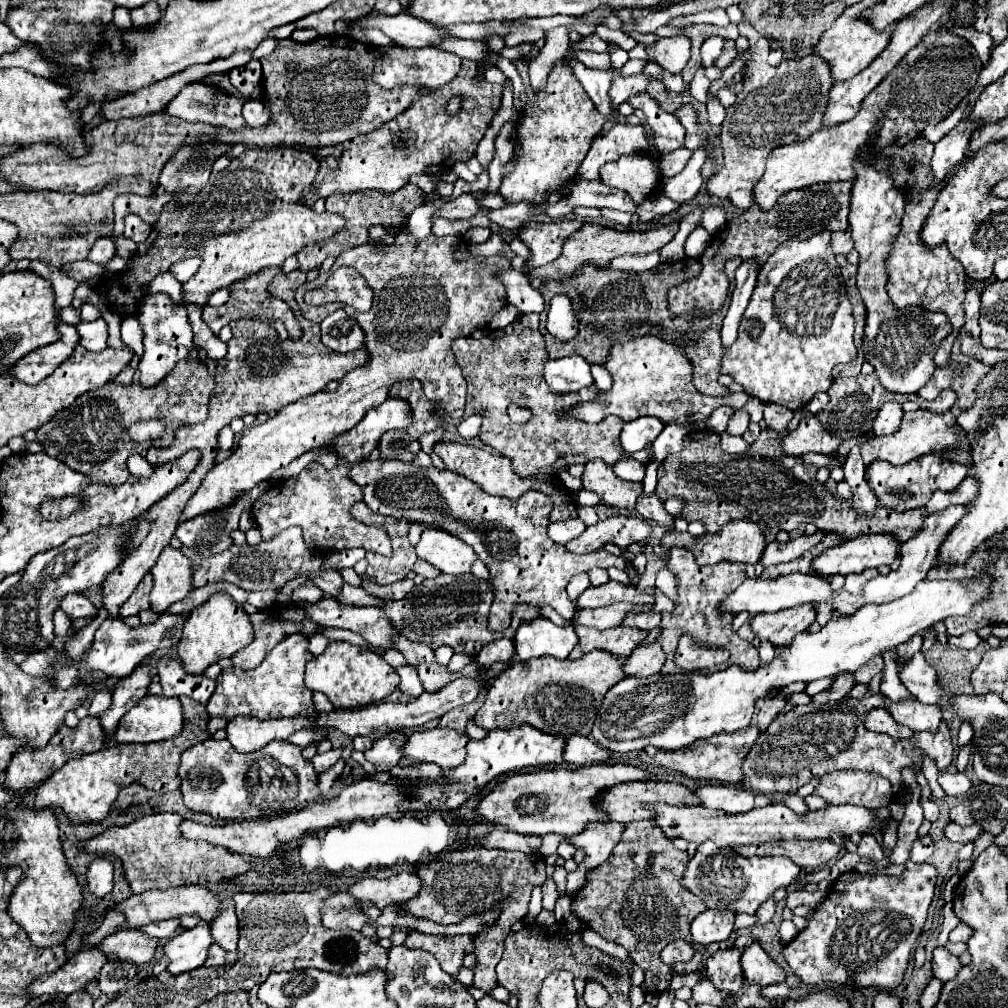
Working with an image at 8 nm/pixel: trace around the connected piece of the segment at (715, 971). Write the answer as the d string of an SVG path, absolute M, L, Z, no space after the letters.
M740 948L718 950L714 956L706 960L706 976L708 980L726 994L736 994L744 984L744 974L740 966Z

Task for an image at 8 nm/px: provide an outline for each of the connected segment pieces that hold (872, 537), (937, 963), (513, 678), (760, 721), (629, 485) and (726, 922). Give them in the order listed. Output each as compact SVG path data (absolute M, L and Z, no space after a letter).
M866 534L844 540L838 546L824 550L812 560L812 570L820 576L860 574L866 568L892 564L898 558L898 540L890 534Z
M936 947L933 950L931 961L932 978L948 982L960 972L961 968L962 964L959 962L958 957L945 949L945 947Z
M592 650L590 654L584 654L578 660L556 660L552 656L542 656L542 658L532 658L528 662L514 662L494 680L494 684L486 694L486 704L476 712L474 722L484 730L516 728L522 724L530 724L536 730L542 730L552 736L562 736L562 738L574 734L588 736L592 732L596 712L600 710L600 700L604 698L604 692L608 692L608 688L626 678L622 666L624 658L616 658L604 650Z
M790 684L786 688L782 688L778 694L762 698L756 702L756 710L754 710L754 718L752 724L756 724L762 732L768 728L768 724L784 710L788 698L796 692L806 692L806 684Z
M594 460L584 466L582 484L584 484L584 490L596 492L606 506L614 506L620 512L628 512L628 514L634 512L636 500L642 494L640 482L620 480L612 472L612 468L602 460Z
M706 910L692 922L692 940L696 944L710 944L726 940L734 930L734 912L728 910Z

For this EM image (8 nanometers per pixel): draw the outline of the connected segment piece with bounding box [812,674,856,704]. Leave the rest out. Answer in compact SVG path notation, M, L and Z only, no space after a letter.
M840 674L838 680L832 684L832 688L830 688L830 690L824 690L824 692L820 692L820 694L816 694L812 702L818 702L818 704L838 702L838 700L842 700L842 698L852 690L854 684L856 684L856 680L854 680L852 674Z

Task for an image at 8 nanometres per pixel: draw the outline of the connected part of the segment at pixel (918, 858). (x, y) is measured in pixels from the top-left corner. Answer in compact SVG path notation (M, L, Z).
M930 836L926 838L918 838L914 842L914 848L912 848L912 862L926 862L930 858L930 854L934 852L934 844L930 840Z

